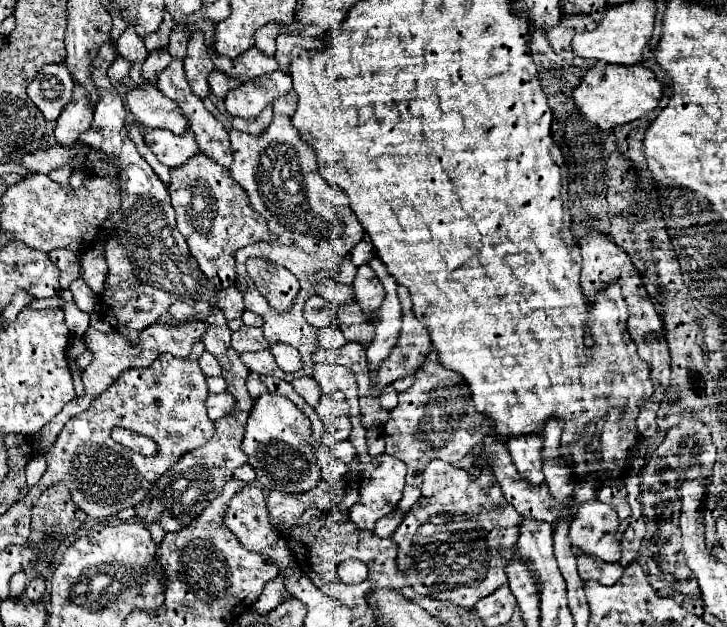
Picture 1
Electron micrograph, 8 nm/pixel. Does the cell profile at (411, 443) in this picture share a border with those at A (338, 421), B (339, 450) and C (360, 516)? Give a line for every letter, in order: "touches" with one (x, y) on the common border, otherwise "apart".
A: apart
B: apart
C: touches (398, 459)

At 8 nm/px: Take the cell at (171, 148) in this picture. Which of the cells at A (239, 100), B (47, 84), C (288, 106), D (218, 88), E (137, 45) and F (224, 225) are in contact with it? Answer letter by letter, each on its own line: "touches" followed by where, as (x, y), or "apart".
A: apart
B: apart
C: apart
D: apart
E: apart
F: touches (186, 162)

